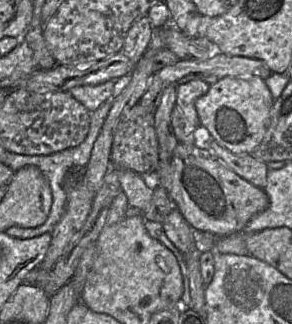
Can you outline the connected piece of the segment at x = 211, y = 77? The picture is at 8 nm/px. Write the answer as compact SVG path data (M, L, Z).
M215 52L212 57L208 58L207 60L179 60L174 65L166 66L159 72L154 73L149 83L148 89L141 97L139 104L146 108L147 111L155 113L161 102L162 95L165 89L168 87L178 87L179 85L190 82L192 80L202 80L212 85L224 77L260 77L265 80L271 75L271 73L272 72L268 66L259 59L243 56L230 56L219 52Z

